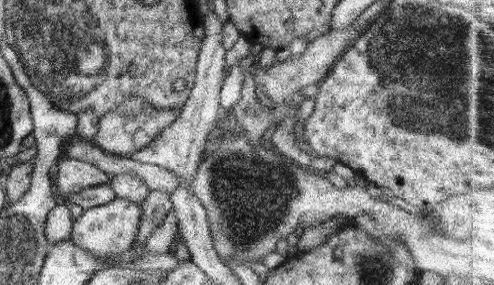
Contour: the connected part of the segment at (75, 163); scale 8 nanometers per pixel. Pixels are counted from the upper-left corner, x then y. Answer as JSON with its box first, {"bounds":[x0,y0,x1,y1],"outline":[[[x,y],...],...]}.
{"bounds":[54,158,110,205],"outline":[[[61,158],[57,165],[58,174],[54,179],[54,192],[58,204],[66,205],[66,200],[72,194],[78,194],[88,187],[107,184],[110,179],[96,166],[73,158]]]}

